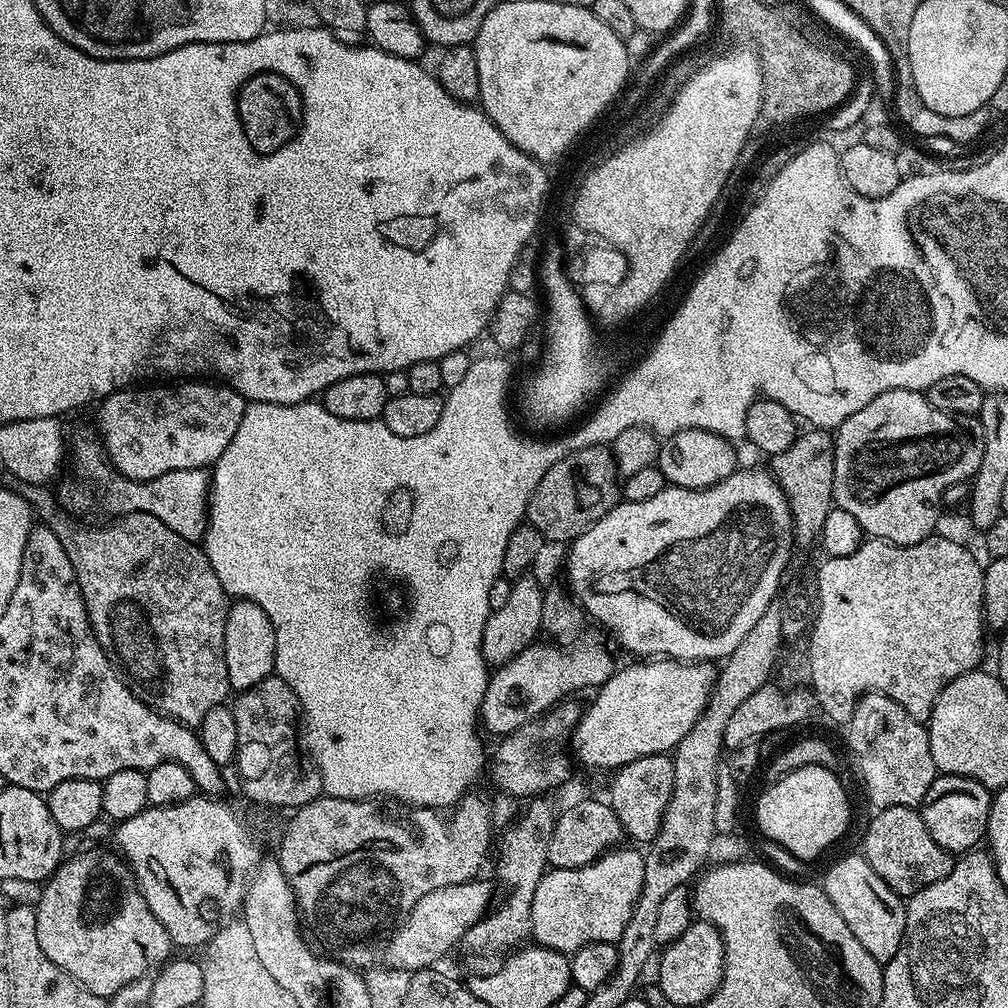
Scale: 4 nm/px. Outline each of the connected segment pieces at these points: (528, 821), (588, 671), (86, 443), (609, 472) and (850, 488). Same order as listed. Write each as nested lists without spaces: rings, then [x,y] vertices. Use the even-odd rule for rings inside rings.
[[[544,798],[529,799],[528,809],[503,829],[504,837],[498,840],[500,853],[496,856],[496,876],[508,887],[508,893],[500,905],[497,903],[487,916],[466,930],[459,943],[466,955],[500,958],[521,947],[531,937],[530,906],[534,902],[534,890],[549,867],[550,834],[556,824],[554,811],[546,801]]]
[[[577,635],[567,646],[557,646],[552,642],[531,644],[510,662],[499,665],[489,675],[486,694],[482,698],[479,723],[482,725],[483,731],[485,733],[487,733],[486,731],[493,732],[496,738],[506,737],[524,724],[535,720],[537,716],[543,716],[545,712],[555,708],[561,700],[576,694],[572,692],[580,692],[583,688],[596,690],[601,684],[605,684],[612,677],[614,671],[612,656],[608,653],[607,646],[598,637],[584,635]]]
[[[95,427],[80,428],[70,436],[70,464],[76,467],[76,480],[84,484],[88,480],[88,492],[92,495],[92,500],[96,503],[96,508],[100,512],[105,512],[108,518],[123,518],[131,512],[145,512],[154,514],[154,518],[161,520],[174,534],[193,542],[203,541],[204,531],[208,528],[208,505],[210,503],[210,493],[212,491],[212,473],[208,468],[187,468],[181,472],[161,471],[153,480],[148,480],[145,484],[139,484],[136,480],[131,480],[131,475],[117,470],[110,466],[110,461],[104,451],[104,445],[98,439],[98,432]]]
[[[607,447],[578,448],[563,456],[546,474],[532,495],[526,513],[527,523],[532,524],[545,541],[567,545],[578,539],[586,529],[594,526],[611,508],[622,500],[622,477],[616,470],[616,460]]]
[[[886,390],[886,394],[878,394],[874,402],[866,402],[858,414],[850,414],[846,422],[842,422],[834,432],[834,490],[832,498],[835,507],[846,510],[846,514],[854,514],[858,518],[858,526],[872,538],[888,540],[891,544],[917,544],[937,531],[936,528],[936,504],[941,503],[944,491],[955,483],[971,481],[978,470],[978,462],[982,462],[982,426],[976,416],[951,416],[949,412],[938,410],[928,402],[924,392],[914,390]]]

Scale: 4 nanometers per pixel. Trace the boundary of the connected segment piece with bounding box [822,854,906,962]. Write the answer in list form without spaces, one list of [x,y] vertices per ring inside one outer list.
[[[863,855],[844,856],[837,864],[828,868],[828,873],[822,879],[824,892],[834,902],[834,910],[842,914],[842,922],[850,926],[854,938],[866,946],[866,950],[875,960],[887,962],[898,954],[902,946],[902,938],[906,930],[906,904],[900,895],[864,861]]]

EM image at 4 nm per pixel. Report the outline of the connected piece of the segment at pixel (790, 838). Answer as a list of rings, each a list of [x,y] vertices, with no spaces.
[[[802,766],[780,780],[771,781],[756,800],[756,824],[761,834],[800,860],[822,855],[852,820],[848,792],[836,774],[831,768]]]

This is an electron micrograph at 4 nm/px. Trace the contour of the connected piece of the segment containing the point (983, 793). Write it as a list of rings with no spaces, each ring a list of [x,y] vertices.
[[[940,774],[930,790],[926,790],[926,798],[918,811],[926,822],[926,830],[930,830],[930,838],[934,838],[938,846],[953,854],[963,854],[973,851],[979,845],[976,843],[985,839],[992,798],[989,788],[970,778]]]

